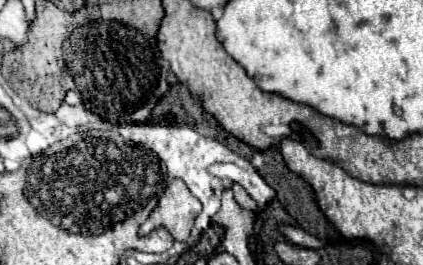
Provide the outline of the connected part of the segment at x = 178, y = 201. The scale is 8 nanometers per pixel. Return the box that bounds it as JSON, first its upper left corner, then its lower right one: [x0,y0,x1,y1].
[140,179,202,241]

